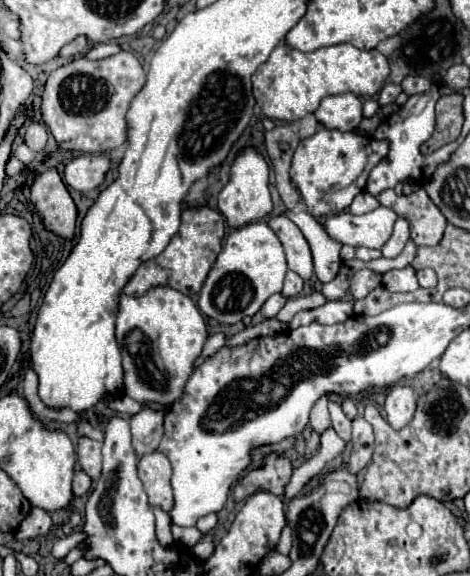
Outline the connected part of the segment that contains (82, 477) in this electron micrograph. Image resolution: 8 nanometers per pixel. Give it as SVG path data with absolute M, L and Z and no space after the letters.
M76 471L74 483L72 483L74 495L76 495L76 497L82 497L82 495L86 495L86 493L90 491L90 487L92 487L92 479L90 479L84 471Z

